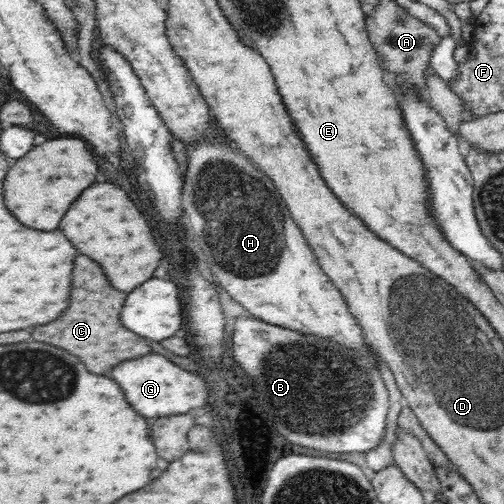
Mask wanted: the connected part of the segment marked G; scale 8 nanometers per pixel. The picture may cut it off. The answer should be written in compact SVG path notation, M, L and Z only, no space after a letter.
M150 354L132 362L122 362L120 366L116 366L116 370L112 370L112 378L124 388L124 394L132 408L146 418L188 414L195 408L202 408L208 402L209 390L204 372L188 372L160 354Z

